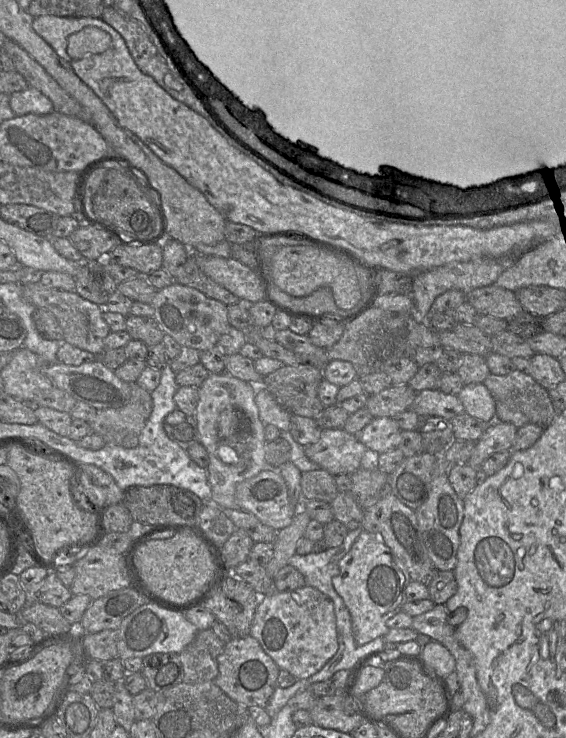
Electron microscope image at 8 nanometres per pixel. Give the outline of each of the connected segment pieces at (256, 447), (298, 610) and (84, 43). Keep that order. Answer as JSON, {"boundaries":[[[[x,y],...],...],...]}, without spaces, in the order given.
{"boundaries":[[[[210,374],[199,386],[199,401],[194,417],[199,442],[209,455],[207,467],[211,500],[221,509],[240,509],[235,498],[236,486],[267,468],[265,424],[255,401],[258,387],[228,374]]],[[[308,585],[260,596],[249,635],[259,642],[280,670],[289,672],[297,680],[317,673],[339,648],[334,604],[322,592]]],[[[86,27],[68,38],[67,53],[73,59],[82,59],[103,53],[110,44],[108,33],[97,27]]]]}

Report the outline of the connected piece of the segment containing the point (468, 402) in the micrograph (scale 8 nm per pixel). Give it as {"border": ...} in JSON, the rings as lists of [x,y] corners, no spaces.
{"border":[[[483,383],[464,385],[457,396],[465,413],[485,424],[497,421],[494,400]]]}

